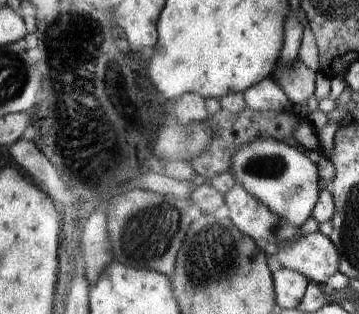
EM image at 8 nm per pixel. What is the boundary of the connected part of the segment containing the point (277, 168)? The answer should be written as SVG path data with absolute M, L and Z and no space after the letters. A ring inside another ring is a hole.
M255 138L247 141L231 156L233 162L229 173L236 184L241 184L253 198L259 198L262 204L273 214L293 224L297 230L312 217L321 192L316 164L296 150L291 142L278 139Z

